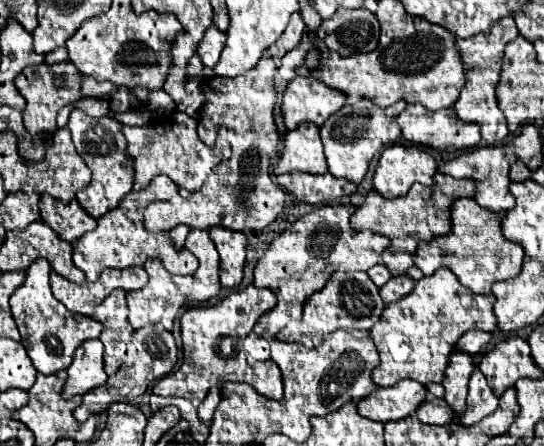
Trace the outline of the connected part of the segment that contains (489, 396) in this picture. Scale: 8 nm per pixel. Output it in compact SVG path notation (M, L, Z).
M476 370L470 378L470 390L466 398L466 412L454 414L452 422L460 426L472 426L478 424L484 416L492 414L498 408L498 398L494 398L492 390L488 388L486 380L482 378L482 372Z

